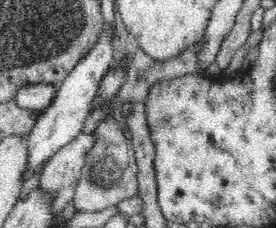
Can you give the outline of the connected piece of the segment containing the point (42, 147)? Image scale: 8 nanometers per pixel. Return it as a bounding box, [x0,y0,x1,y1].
[24,22,112,181]

